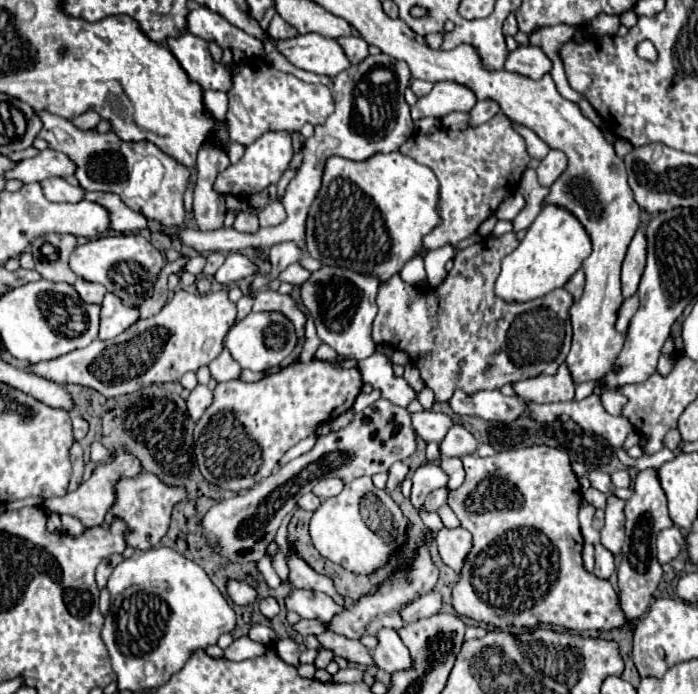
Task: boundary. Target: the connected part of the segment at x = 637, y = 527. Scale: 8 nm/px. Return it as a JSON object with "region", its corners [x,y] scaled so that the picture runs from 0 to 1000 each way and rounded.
{"region":[[[928,674],[911,686],[908,712],[905,718],[897,720],[894,741],[897,741],[897,778],[891,787],[891,804],[885,816],[885,850],[888,850],[888,870],[894,890],[908,896],[926,882],[931,862],[948,833],[948,816],[940,804],[940,769],[948,761],[963,758],[954,732],[954,715],[943,697],[943,686],[937,674]]]}

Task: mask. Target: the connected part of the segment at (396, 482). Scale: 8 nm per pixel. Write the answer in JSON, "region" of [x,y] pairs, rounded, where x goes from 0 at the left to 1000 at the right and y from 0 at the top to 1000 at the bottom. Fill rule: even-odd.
{"region":[[[567,666],[567,669],[559,674],[559,680],[556,680],[556,697],[553,697],[553,706],[559,709],[559,706],[564,706],[567,700],[573,700],[573,695],[585,686],[585,680],[587,680],[585,669]]]}

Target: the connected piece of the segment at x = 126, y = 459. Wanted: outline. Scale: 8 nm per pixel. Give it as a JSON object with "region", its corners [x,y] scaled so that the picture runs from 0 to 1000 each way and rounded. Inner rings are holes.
{"region":[[[169,651],[166,657],[160,657],[160,663],[143,669],[135,674],[132,686],[126,692],[120,692],[106,709],[89,715],[89,718],[70,718],[63,720],[63,732],[70,736],[72,725],[74,729],[86,729],[86,738],[89,741],[100,741],[106,746],[112,746],[123,761],[135,761],[135,758],[143,758],[149,752],[149,744],[155,741],[155,735],[166,726],[166,695],[175,692],[175,689],[192,689],[198,683],[203,683],[206,674],[203,674],[203,666],[189,654],[189,651]]]}

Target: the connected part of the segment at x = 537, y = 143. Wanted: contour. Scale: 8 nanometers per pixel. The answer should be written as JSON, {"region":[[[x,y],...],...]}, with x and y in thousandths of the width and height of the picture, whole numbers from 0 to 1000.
{"region":[[[734,179],[734,184],[754,202],[754,213],[756,213],[756,222],[762,225],[762,228],[771,228],[771,231],[777,231],[782,222],[785,222],[785,210],[759,187],[759,184],[754,184],[754,182],[748,182],[748,179]]]}

